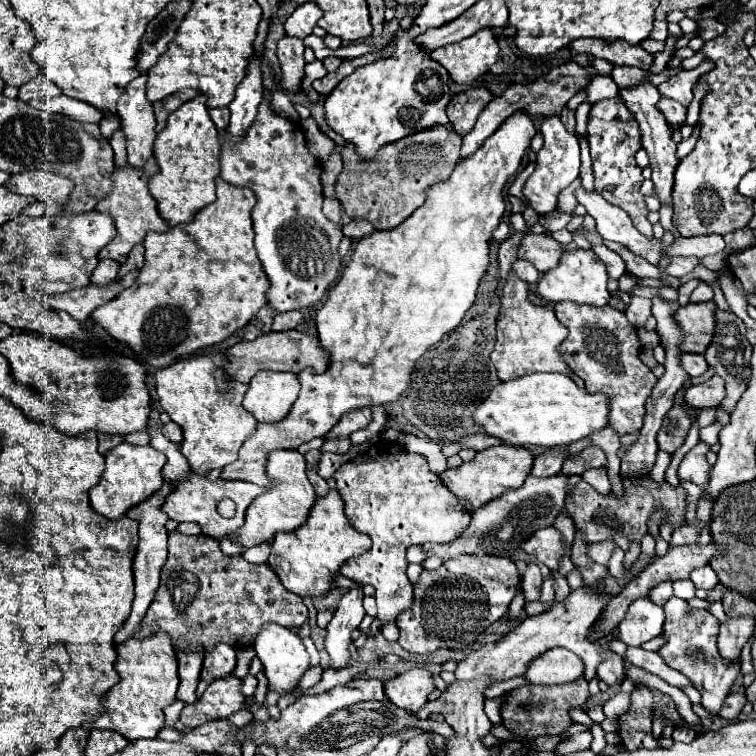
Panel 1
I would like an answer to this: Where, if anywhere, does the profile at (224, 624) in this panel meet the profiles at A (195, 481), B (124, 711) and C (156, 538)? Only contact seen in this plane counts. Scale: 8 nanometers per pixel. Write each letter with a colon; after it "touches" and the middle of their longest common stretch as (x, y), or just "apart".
A: touches (210, 535)
B: touches (153, 633)
C: touches (156, 588)

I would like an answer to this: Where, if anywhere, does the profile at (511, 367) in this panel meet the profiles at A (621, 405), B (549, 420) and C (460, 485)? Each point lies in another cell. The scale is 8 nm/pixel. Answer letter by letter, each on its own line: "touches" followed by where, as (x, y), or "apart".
A: touches (565, 339)
B: touches (537, 372)
C: apart

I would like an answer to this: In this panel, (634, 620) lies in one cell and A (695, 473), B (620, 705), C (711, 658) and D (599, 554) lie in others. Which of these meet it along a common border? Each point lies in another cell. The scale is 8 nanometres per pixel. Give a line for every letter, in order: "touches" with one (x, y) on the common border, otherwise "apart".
A: apart
B: apart
C: touches (664, 620)
D: apart

